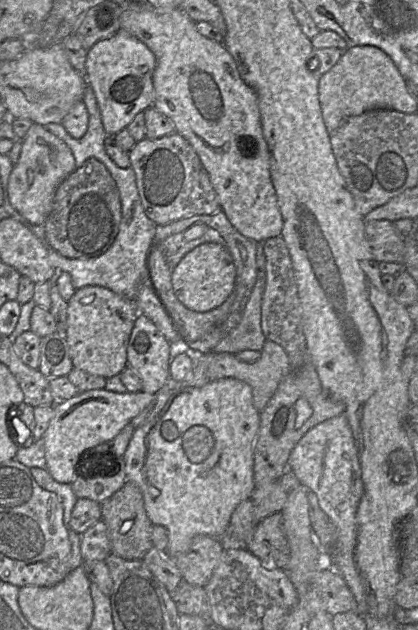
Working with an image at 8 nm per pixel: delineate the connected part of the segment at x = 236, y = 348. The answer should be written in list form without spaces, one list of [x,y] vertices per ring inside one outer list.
[[[263,242],[256,243],[257,278],[240,323],[213,349],[214,353],[237,354],[243,350],[262,350],[266,337],[261,327],[261,305],[266,285],[266,261]]]

